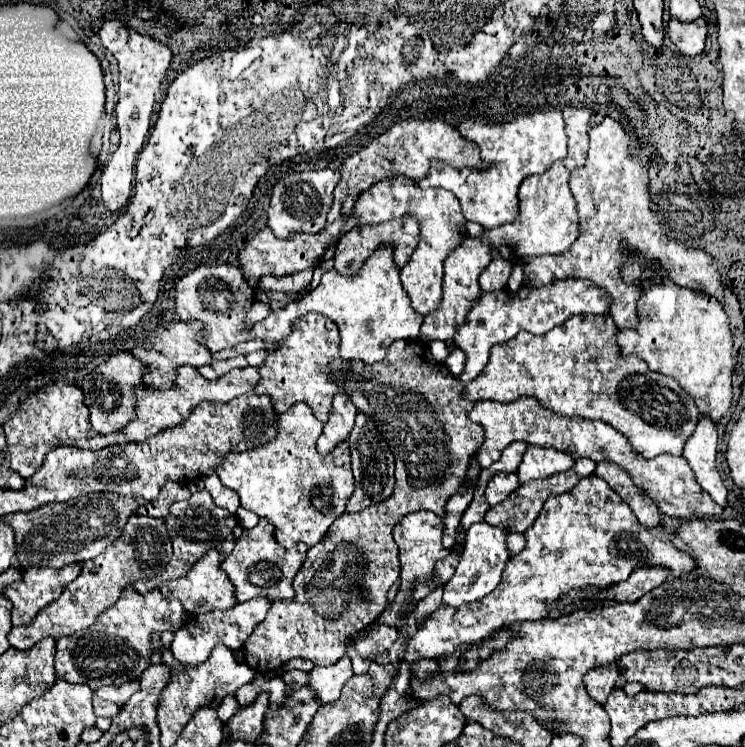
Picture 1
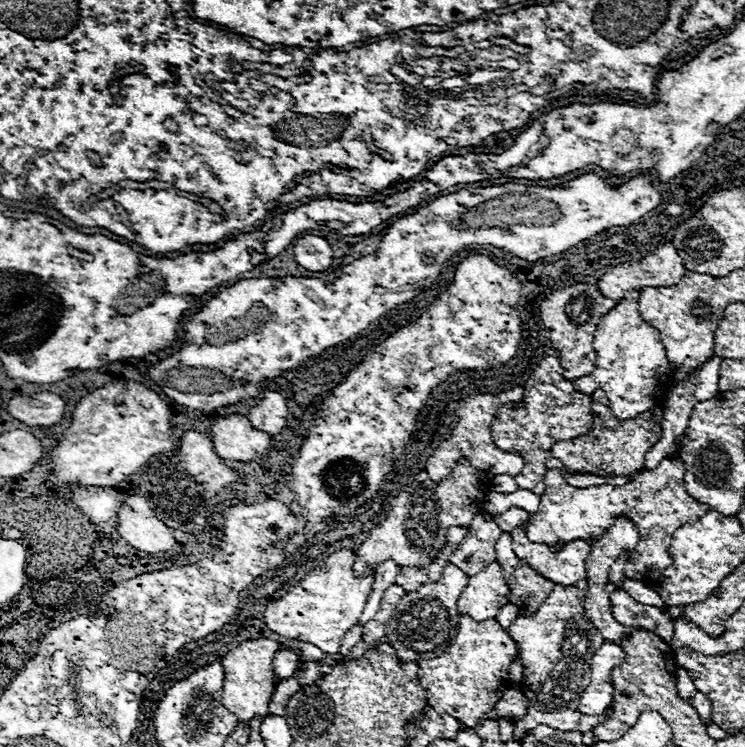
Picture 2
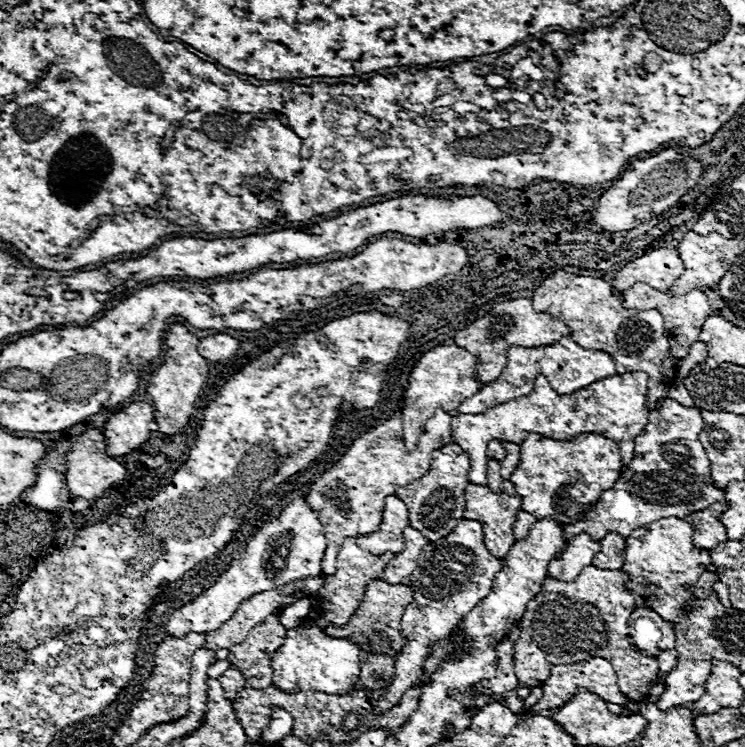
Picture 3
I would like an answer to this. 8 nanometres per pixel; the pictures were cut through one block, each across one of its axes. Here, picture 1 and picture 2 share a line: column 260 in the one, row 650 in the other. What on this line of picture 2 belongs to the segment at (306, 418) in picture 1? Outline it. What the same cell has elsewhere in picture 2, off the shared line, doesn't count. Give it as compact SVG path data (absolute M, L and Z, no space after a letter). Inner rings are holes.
M460 614L458 626L458 636L442 656L418 662L418 680L426 690L426 700L430 706L440 712L448 712L454 718L460 718L464 726L474 728L482 722L482 716L496 706L504 690L512 686L510 664L518 650L516 642L494 618L476 622L468 614Z

